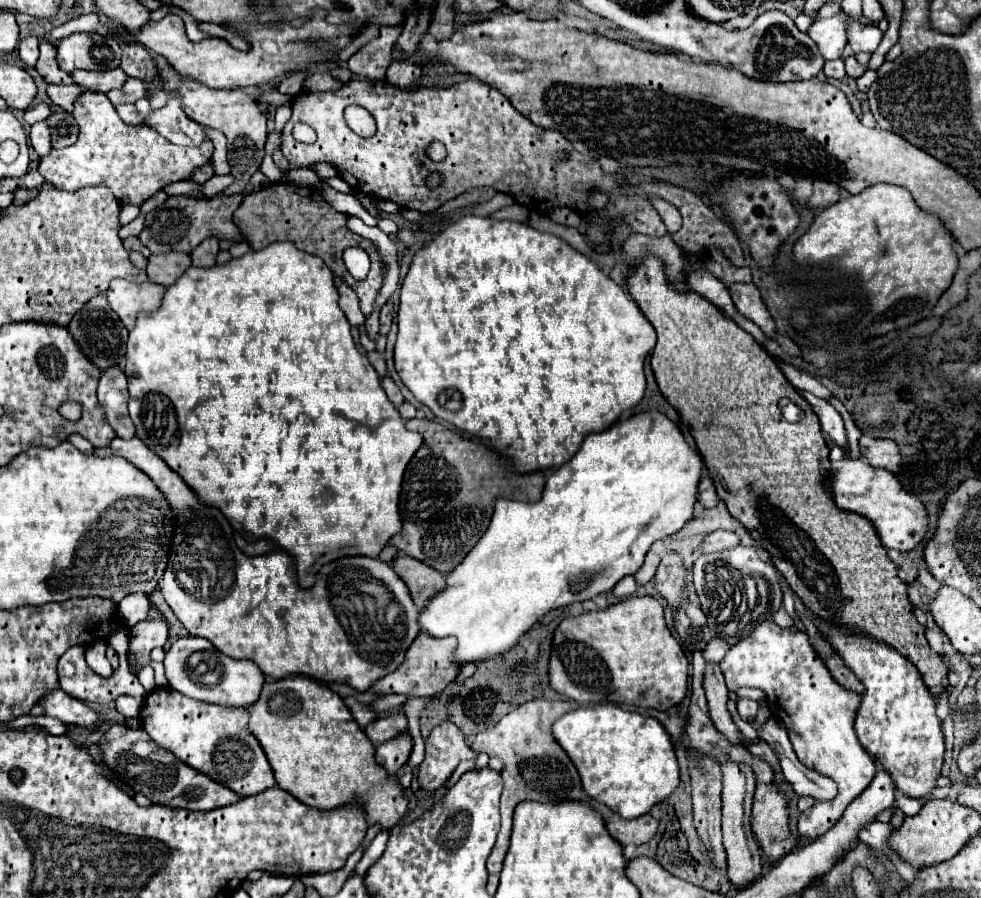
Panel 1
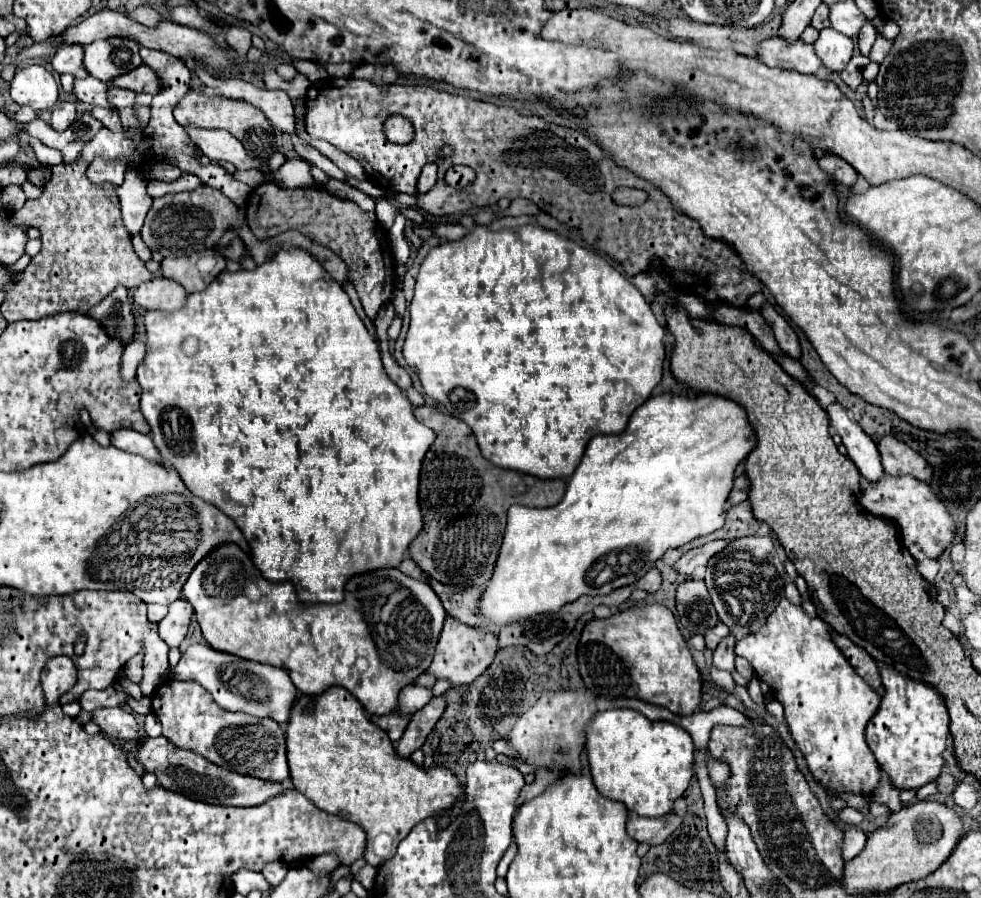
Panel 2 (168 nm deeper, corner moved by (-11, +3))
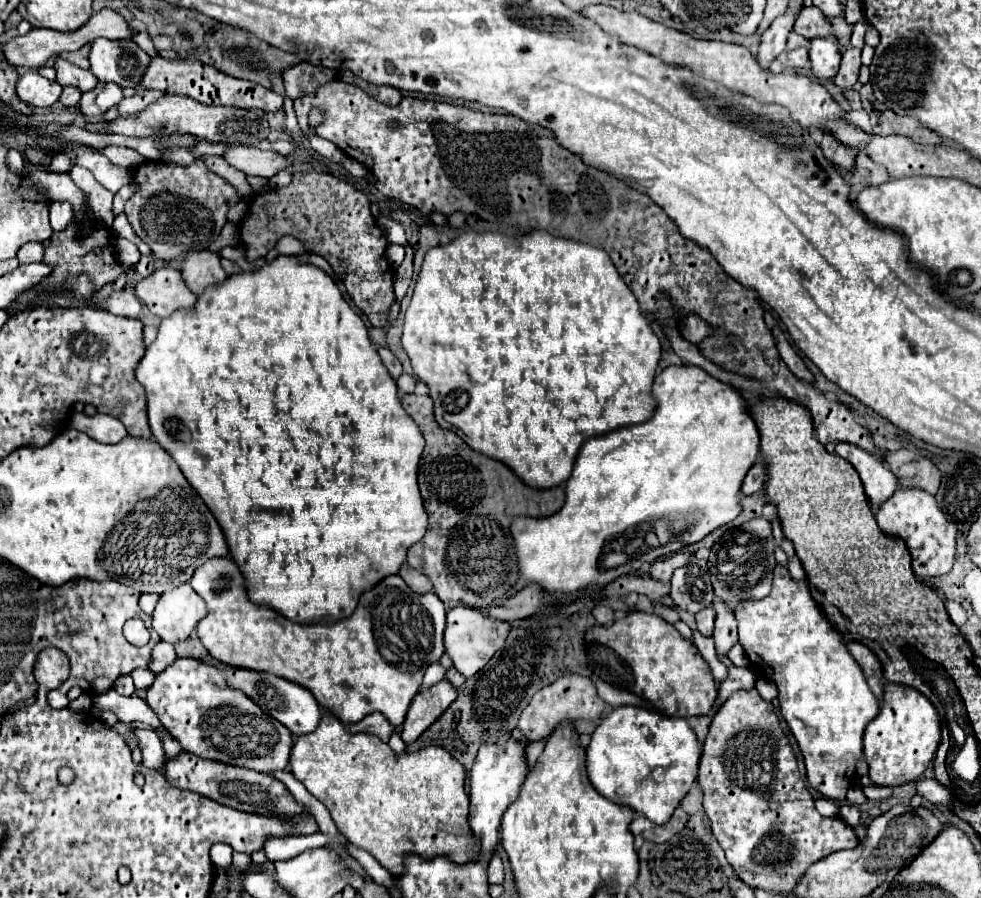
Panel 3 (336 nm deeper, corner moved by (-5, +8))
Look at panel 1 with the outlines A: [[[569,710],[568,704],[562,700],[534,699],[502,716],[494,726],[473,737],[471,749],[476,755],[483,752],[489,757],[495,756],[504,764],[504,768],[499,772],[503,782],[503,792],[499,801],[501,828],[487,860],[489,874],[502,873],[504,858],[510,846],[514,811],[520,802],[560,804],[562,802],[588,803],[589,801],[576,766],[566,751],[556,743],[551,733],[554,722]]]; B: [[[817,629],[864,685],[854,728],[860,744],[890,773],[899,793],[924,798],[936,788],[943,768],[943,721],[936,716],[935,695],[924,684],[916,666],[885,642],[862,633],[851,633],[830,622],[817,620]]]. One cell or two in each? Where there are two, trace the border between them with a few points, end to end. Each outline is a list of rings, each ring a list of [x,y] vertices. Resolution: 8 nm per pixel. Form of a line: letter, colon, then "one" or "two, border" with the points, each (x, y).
A: one
B: one

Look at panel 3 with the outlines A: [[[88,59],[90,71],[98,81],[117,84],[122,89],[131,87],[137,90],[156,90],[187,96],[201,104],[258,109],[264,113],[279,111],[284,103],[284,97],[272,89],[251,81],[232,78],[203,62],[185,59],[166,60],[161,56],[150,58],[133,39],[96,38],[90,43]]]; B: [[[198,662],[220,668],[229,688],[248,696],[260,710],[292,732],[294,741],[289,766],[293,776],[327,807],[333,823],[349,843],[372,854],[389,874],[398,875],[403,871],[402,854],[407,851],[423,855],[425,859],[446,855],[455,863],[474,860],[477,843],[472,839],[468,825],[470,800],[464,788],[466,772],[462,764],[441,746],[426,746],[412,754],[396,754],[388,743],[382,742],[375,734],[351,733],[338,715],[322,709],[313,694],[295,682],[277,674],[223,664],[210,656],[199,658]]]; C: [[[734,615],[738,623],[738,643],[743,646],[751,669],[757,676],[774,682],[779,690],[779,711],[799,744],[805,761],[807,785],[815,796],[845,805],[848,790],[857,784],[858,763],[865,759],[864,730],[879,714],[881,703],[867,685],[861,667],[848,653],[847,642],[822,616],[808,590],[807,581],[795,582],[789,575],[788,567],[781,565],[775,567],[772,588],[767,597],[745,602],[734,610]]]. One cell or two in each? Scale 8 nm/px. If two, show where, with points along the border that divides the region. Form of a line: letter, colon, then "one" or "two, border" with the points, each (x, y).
A: two, border (151, 58), (139, 78), (140, 88)
B: two, border (322, 709), (318, 723), (310, 731), (300, 733), (294, 737)
C: one

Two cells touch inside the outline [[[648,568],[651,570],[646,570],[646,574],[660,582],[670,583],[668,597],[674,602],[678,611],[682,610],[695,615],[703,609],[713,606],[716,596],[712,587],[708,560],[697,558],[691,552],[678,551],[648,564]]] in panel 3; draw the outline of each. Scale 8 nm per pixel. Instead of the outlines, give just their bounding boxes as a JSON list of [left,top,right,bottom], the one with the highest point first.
[[646,551,692,583],[668,555,716,614]]

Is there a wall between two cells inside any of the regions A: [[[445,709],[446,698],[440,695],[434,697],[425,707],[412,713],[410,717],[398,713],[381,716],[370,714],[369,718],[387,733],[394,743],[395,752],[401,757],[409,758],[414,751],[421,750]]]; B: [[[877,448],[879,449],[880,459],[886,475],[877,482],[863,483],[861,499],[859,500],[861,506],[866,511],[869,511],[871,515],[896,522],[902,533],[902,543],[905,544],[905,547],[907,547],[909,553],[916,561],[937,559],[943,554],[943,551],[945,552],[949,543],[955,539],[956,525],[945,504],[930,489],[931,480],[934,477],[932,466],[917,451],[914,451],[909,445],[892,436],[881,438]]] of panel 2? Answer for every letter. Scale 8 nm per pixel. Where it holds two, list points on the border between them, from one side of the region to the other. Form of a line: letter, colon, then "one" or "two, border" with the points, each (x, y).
A: two, border (409, 717), (406, 727), (396, 744)
B: two, border (886, 474), (910, 474), (929, 484)

